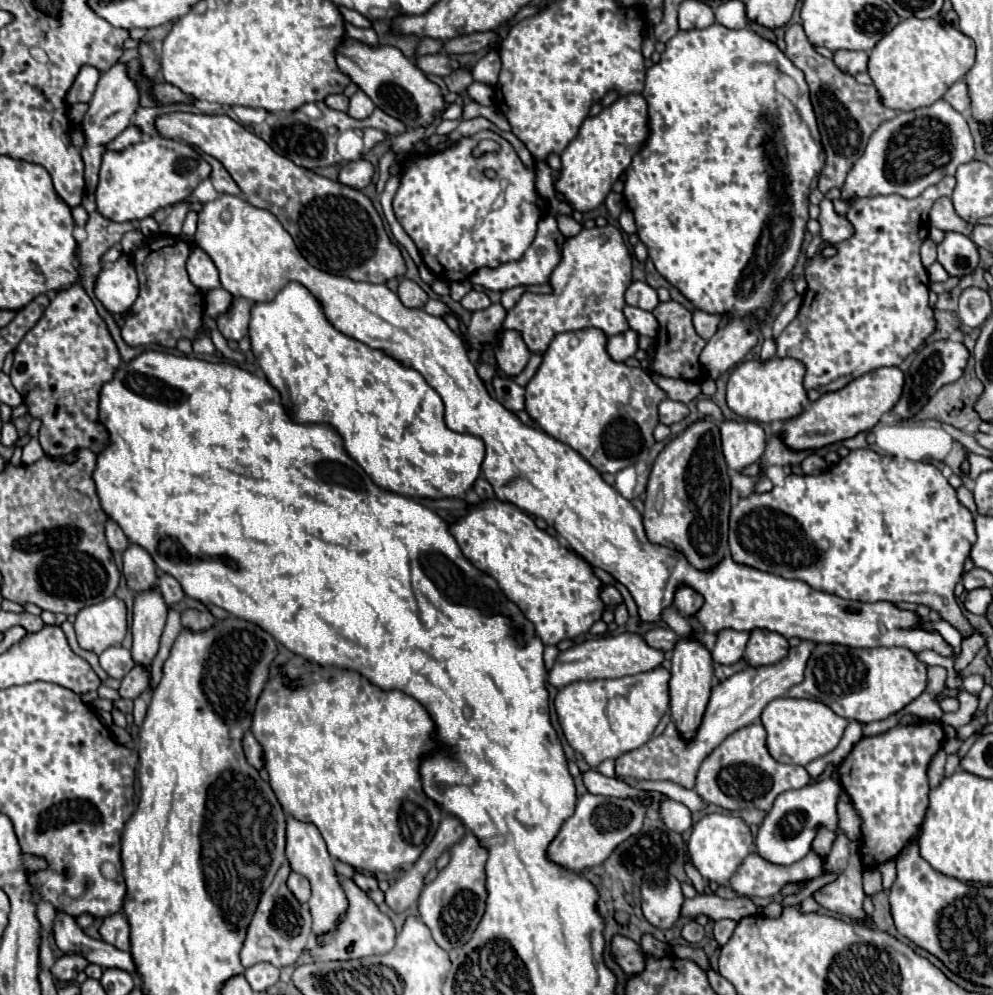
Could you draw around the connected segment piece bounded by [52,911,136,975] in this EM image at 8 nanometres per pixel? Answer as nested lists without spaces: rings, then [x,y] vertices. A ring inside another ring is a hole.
[[[56,911],[52,931],[54,931],[54,941],[56,941],[58,949],[62,949],[64,953],[82,955],[88,963],[96,963],[100,967],[116,967],[116,969],[128,971],[132,975],[136,973],[132,955],[128,951],[114,949],[114,945],[88,937],[82,931],[82,927],[76,923],[76,917]]]

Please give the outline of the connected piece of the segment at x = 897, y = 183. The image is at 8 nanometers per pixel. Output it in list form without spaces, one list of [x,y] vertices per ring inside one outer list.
[[[944,99],[928,107],[902,111],[894,119],[884,121],[866,145],[864,155],[852,165],[842,199],[892,195],[918,197],[926,187],[938,183],[946,175],[954,175],[958,165],[974,159],[974,141],[966,119]]]

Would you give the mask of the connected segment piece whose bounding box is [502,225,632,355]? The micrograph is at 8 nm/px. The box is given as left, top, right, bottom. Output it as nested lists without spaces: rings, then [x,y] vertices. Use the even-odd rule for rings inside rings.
[[[594,227],[582,229],[576,237],[566,239],[562,249],[562,261],[550,277],[554,293],[534,295],[524,291],[514,309],[508,311],[502,329],[516,329],[522,333],[524,343],[532,353],[544,353],[552,337],[566,331],[578,331],[584,327],[598,327],[606,337],[624,333],[628,329],[622,313],[626,301],[624,291],[632,283],[632,255],[624,243],[618,227]]]

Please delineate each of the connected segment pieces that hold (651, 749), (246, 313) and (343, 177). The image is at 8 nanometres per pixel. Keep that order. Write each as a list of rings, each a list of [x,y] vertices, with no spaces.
[[[802,641],[798,647],[792,647],[788,655],[774,663],[774,665],[760,665],[760,667],[746,667],[744,671],[738,671],[730,675],[728,679],[720,681],[712,689],[712,697],[708,701],[706,713],[702,717],[702,723],[692,739],[684,739],[674,721],[668,723],[662,735],[652,737],[648,743],[642,747],[624,753],[622,757],[616,759],[616,777],[630,777],[638,781],[672,781],[678,783],[684,789],[694,787],[694,777],[700,767],[700,763],[734,731],[754,723],[760,719],[764,707],[776,699],[784,697],[792,685],[798,685],[804,679],[804,667],[814,649],[812,641]]]
[[[234,299],[232,307],[228,313],[220,315],[218,319],[218,329],[226,339],[240,341],[248,333],[248,323],[250,323],[250,301],[246,299]]]
[[[360,159],[360,161],[354,161],[354,163],[346,163],[340,171],[340,177],[338,181],[348,185],[348,187],[354,187],[354,189],[364,189],[372,179],[374,179],[374,165],[366,159]]]

